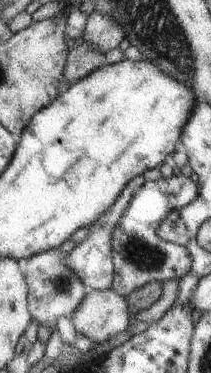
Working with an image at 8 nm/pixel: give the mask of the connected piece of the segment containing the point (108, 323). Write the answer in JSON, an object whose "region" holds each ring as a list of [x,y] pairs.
{"region":[[[95,290],[73,316],[77,332],[87,336],[91,344],[103,344],[113,336],[129,330],[133,320],[131,302],[117,290]]]}

